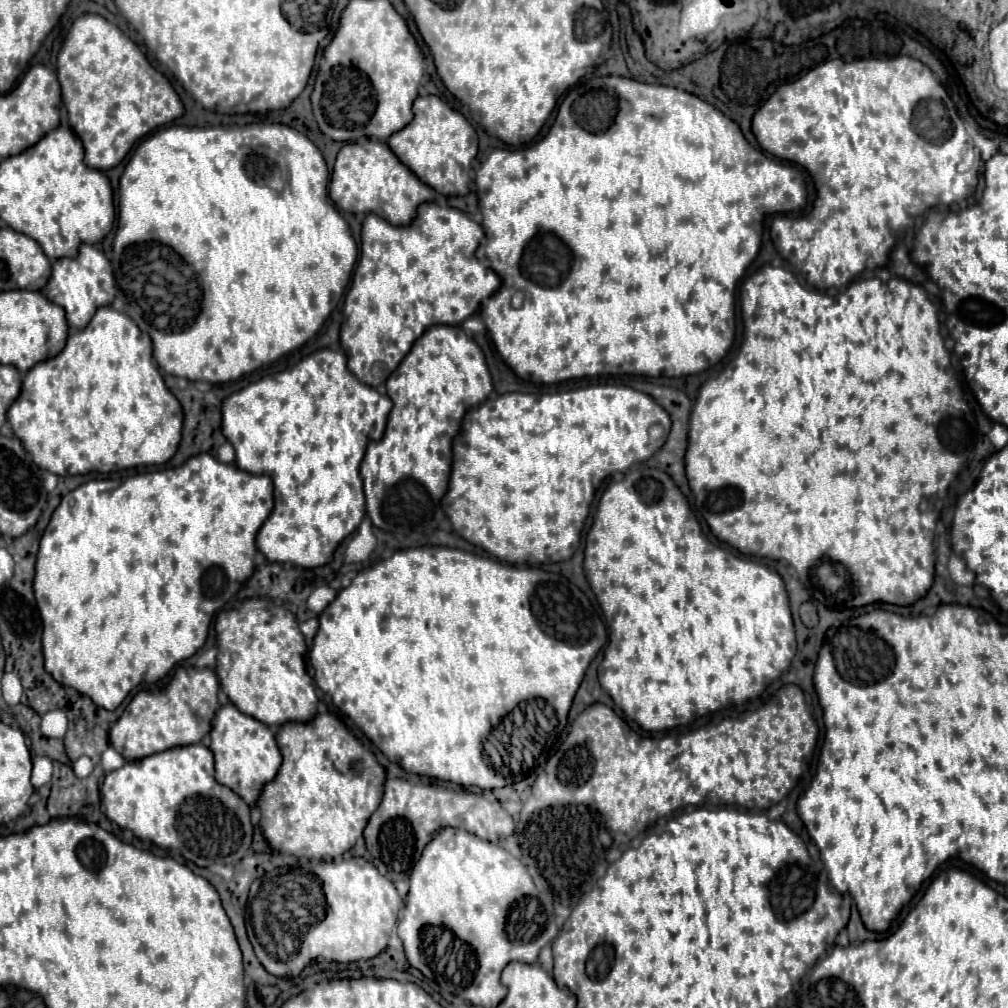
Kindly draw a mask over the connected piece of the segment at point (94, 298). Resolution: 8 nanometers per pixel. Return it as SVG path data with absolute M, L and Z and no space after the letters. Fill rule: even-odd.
M84 242L78 248L78 254L74 258L58 258L52 264L52 276L48 284L44 286L46 298L50 298L50 302L64 308L68 326L74 330L80 330L82 326L86 326L86 322L90 322L98 306L108 306L114 300L114 290L116 288L114 288L114 276L112 276L110 262L98 250L98 246L84 244Z

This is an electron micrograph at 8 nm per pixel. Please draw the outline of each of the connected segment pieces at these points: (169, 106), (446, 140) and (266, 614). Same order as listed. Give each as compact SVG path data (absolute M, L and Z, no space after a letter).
M82 14L72 22L60 46L56 66L58 82L62 86L62 102L68 112L68 122L84 144L84 162L90 168L108 170L120 164L128 150L134 146L134 142L138 142L158 126L170 124L184 112L184 106L170 82L158 70L152 68L142 50L116 24L108 22L100 14Z
M418 96L412 104L414 120L388 138L390 150L398 160L412 170L426 186L434 188L444 196L464 196L468 194L472 160L478 152L478 136L470 122L450 106L446 106L438 96Z
M248 598L238 608L216 616L216 674L220 688L244 714L268 724L306 722L316 716L316 692L306 670L306 642L300 626L284 606L268 598Z

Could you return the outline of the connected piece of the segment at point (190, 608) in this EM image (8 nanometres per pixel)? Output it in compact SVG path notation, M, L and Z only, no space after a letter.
M202 452L188 458L178 468L166 468L156 472L144 472L128 476L122 482L112 482L108 478L88 480L76 490L68 492L58 508L52 512L52 518L40 538L40 548L36 556L36 576L34 576L34 596L38 602L38 612L42 618L42 650L44 650L44 668L52 674L54 680L66 684L80 694L92 698L96 706L106 710L116 710L122 700L142 682L156 682L164 678L180 660L190 658L198 648L204 646L210 622L214 614L224 608L228 600L238 592L240 584L248 580L254 572L254 554L256 554L256 534L264 520L270 516L274 506L272 482L268 476L252 476L250 472L238 470L232 464L218 462L214 456Z

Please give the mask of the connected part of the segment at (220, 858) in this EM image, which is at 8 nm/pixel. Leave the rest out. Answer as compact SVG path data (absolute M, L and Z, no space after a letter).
M202 742L190 746L176 746L136 762L126 762L122 768L104 776L100 796L106 816L120 828L128 828L134 832L134 836L150 840L162 848L182 846L184 858L194 862L196 866L236 864L252 844L250 806L230 788L214 780L214 756L210 748Z

